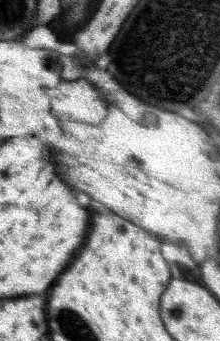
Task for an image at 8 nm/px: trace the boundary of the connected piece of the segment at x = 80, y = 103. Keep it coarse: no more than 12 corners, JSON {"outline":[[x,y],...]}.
{"outline":[[86,79],[62,81],[45,91],[51,114],[98,125],[107,104]]}

